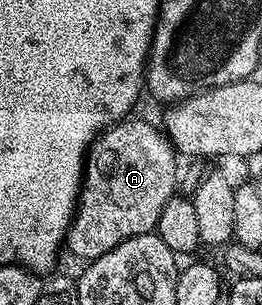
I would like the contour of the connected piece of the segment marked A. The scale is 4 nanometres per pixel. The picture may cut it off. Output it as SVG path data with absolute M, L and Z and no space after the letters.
M123 119L102 130L87 152L86 168L82 170L82 190L78 192L78 208L74 210L64 242L65 248L70 248L71 255L79 257L82 263L92 262L100 255L112 251L112 247L124 243L124 239L155 232L160 211L164 211L164 203L175 196L179 158L174 146L157 124L154 126L146 121L130 120Z

